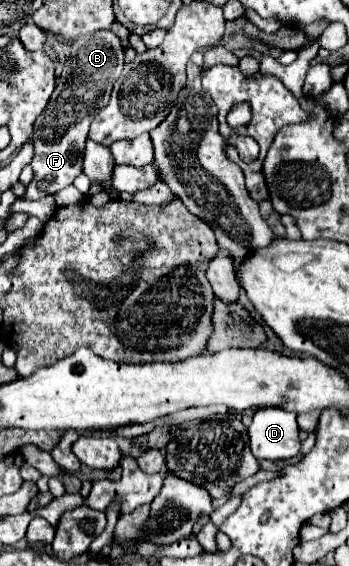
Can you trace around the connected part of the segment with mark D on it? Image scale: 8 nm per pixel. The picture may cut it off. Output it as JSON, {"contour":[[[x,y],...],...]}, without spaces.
{"contour":[[[259,408],[249,424],[251,452],[263,460],[283,460],[297,456],[299,426],[297,414],[285,412],[283,408]]]}

